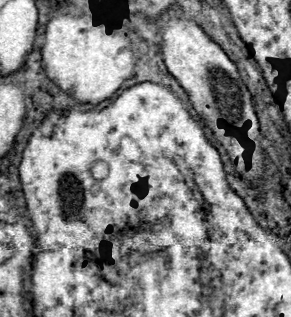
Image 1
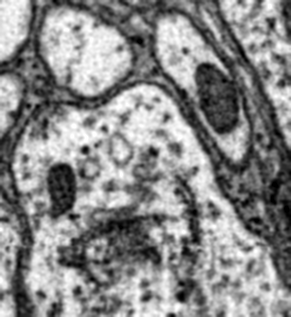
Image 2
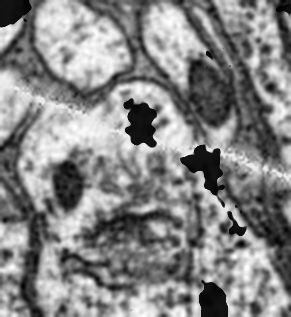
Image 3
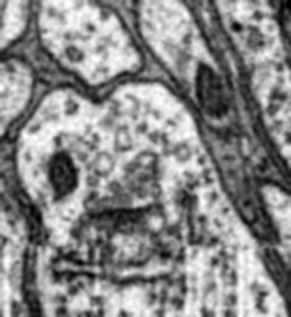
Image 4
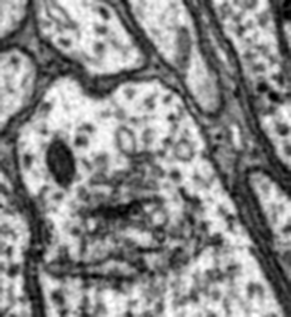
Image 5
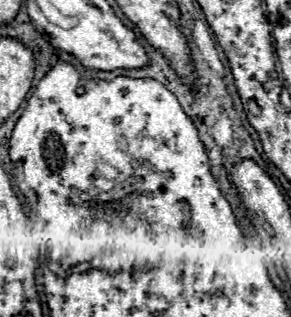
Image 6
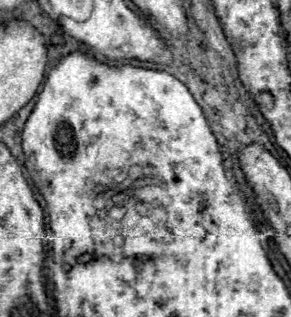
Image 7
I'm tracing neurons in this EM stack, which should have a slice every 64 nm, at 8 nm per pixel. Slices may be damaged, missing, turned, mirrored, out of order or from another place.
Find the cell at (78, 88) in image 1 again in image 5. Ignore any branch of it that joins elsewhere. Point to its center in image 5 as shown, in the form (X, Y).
(99, 42)

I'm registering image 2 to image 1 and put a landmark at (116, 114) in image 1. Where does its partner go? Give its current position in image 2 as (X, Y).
(109, 113)

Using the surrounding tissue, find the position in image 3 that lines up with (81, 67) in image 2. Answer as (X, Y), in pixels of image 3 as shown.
(76, 65)

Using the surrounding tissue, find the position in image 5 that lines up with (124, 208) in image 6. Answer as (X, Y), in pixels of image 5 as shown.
(130, 208)

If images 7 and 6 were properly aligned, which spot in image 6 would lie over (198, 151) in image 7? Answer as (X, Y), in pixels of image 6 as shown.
(185, 160)

